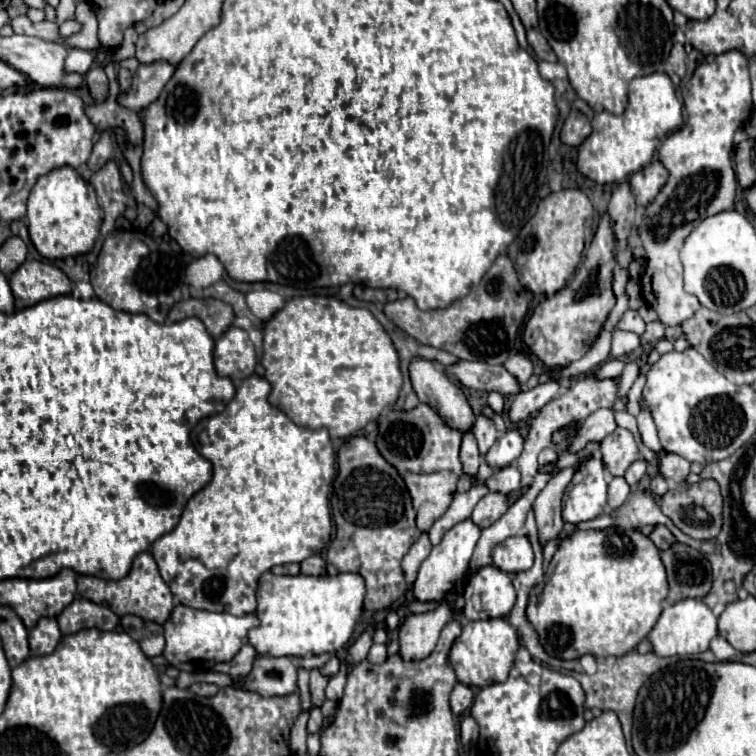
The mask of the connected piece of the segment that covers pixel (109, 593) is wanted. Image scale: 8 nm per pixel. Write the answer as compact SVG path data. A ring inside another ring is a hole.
M150 551L140 553L134 559L134 565L130 569L130 573L118 581L104 581L104 579L96 579L90 575L78 575L78 593L84 599L90 599L94 603L102 603L108 605L116 615L138 615L146 621L154 621L154 623L164 623L174 607L174 597L168 589L168 585L162 581L156 561L150 555Z

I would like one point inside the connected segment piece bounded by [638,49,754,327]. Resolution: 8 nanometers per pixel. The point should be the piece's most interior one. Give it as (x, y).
(717, 98)

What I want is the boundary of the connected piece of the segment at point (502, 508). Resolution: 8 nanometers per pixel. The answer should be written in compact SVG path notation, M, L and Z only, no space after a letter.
M490 491L488 495L484 495L478 505L474 507L474 513L472 513L472 521L486 529L490 527L494 521L498 521L504 513L508 511L508 495L504 493L498 493L498 491Z

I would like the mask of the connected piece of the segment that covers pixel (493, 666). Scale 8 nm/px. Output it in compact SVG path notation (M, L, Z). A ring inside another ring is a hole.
M486 619L486 621L472 621L462 627L460 637L454 641L448 665L454 669L456 679L468 687L486 687L494 681L504 681L508 671L514 663L514 653L520 641L516 631L506 619Z

